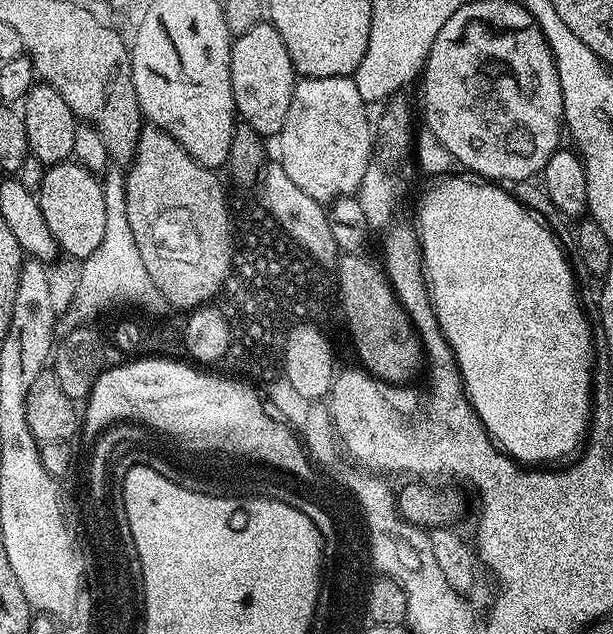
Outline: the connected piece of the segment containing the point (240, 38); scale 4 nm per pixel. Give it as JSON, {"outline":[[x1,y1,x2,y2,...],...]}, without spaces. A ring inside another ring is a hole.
{"outline":[[260,23,249,27,238,34,231,43,231,86,235,111,240,122,248,124,253,131,264,139,278,138,281,127,285,123,285,115,289,115,289,103,293,99,297,74,289,59,289,51,285,51,285,43,281,35,269,23]]}

